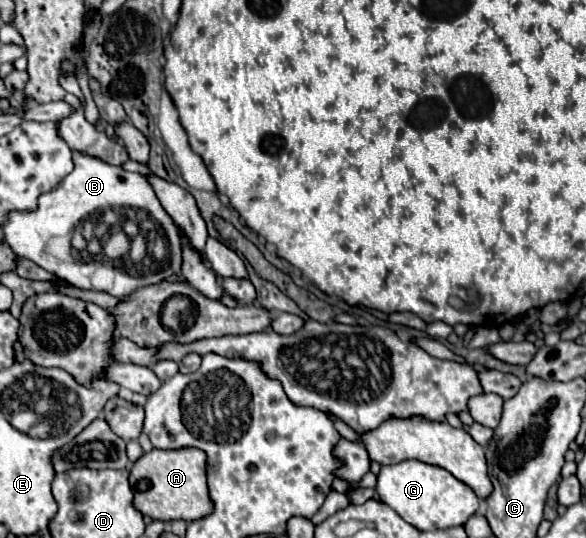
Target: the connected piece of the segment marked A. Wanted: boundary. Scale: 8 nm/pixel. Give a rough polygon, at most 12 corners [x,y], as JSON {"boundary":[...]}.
{"boundary":[[152,449],[132,465],[134,507],[150,519],[212,511],[206,453]]}

